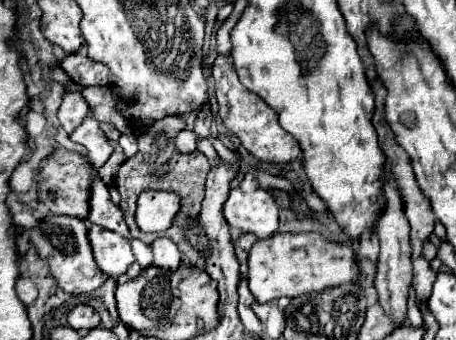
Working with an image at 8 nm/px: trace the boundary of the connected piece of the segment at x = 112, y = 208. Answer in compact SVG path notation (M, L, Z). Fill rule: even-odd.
M94 177L94 189L92 189L92 199L90 199L90 223L96 223L104 229L116 231L120 233L124 239L130 239L130 231L128 225L124 221L124 211L120 209L120 205L116 205L110 199L110 193L106 189L106 185Z

